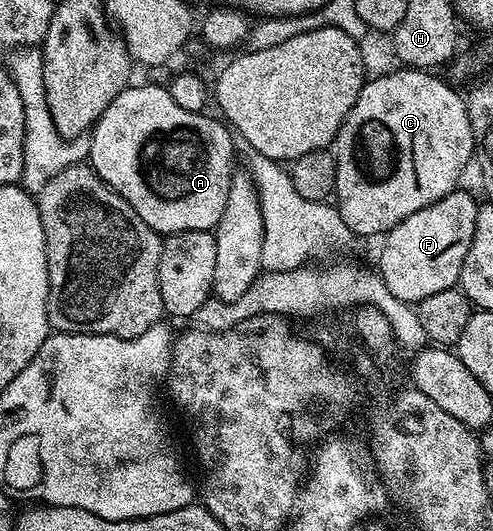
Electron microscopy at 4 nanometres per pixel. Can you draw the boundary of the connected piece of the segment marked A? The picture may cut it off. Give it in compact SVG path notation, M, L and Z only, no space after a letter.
M143 83L144 85L136 84L129 84L128 88L122 90L112 100L110 107L106 107L106 111L102 111L102 115L96 120L95 125L92 126L88 143L88 161L92 166L92 170L115 193L122 195L122 199L126 199L126 203L130 203L130 207L134 207L134 211L138 211L138 215L142 215L142 223L146 223L155 233L171 235L173 233L185 233L187 229L215 230L222 219L222 215L226 211L226 199L230 195L230 187L232 186L232 175L234 172L234 166L232 166L233 130L223 120L217 119L215 121L214 118L208 117L209 115L205 115L204 113L186 111L186 107L178 107L178 103L174 103L174 99L169 95L167 88L163 85L154 85L151 83Z

